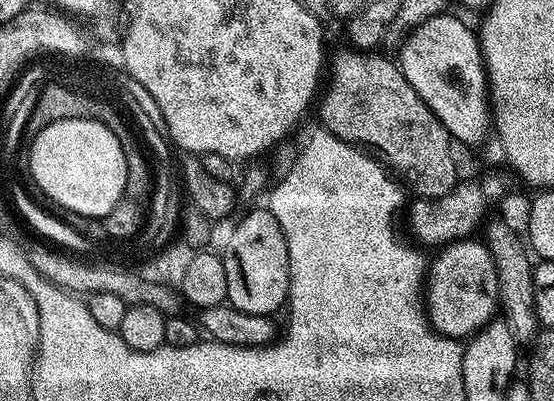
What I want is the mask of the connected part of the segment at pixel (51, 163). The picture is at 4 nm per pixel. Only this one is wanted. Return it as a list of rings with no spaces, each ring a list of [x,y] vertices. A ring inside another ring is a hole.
[[[62,119],[50,123],[37,137],[31,138],[28,169],[34,185],[42,187],[53,203],[70,211],[95,219],[103,219],[120,200],[125,198],[125,166],[120,158],[117,137],[103,122],[90,119]]]

